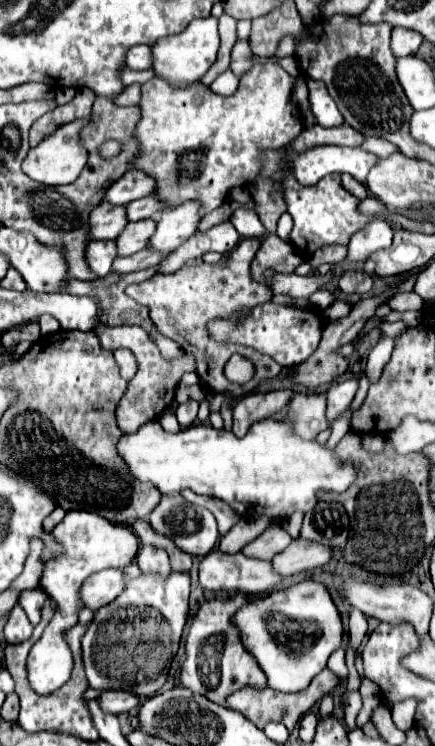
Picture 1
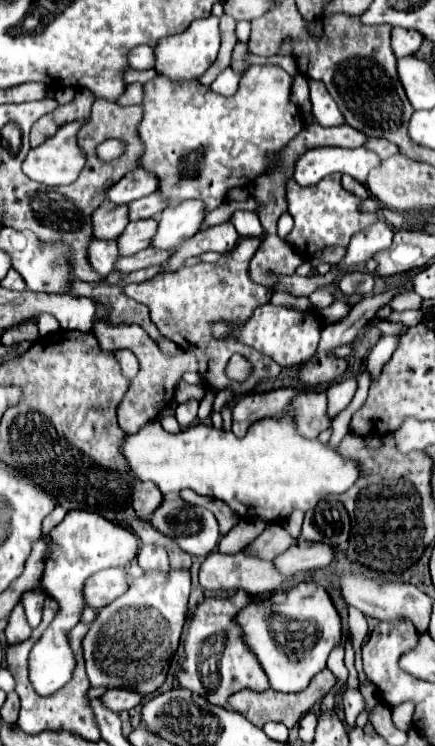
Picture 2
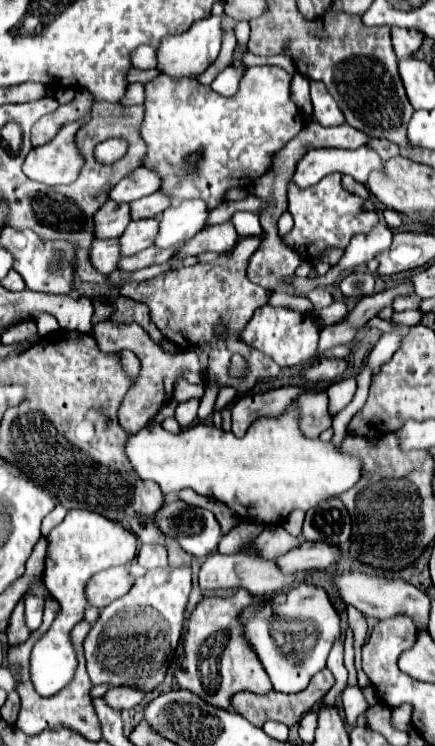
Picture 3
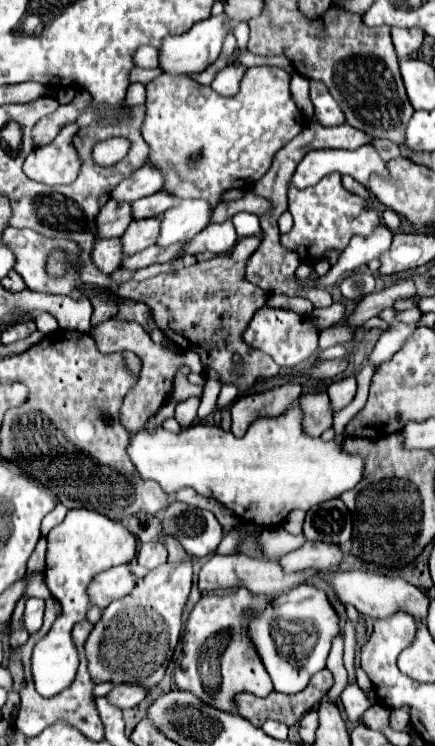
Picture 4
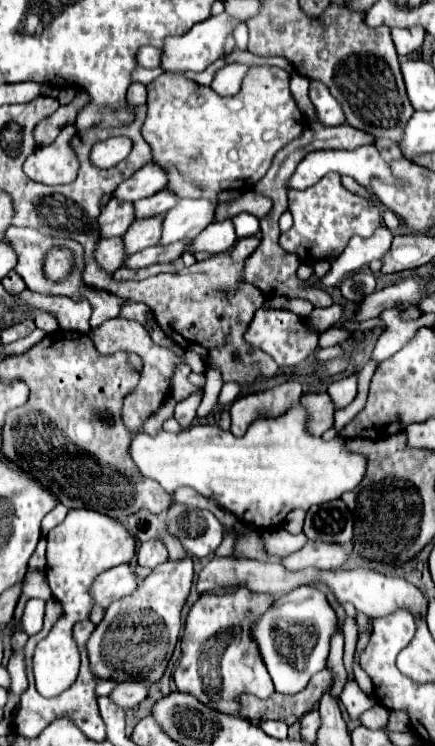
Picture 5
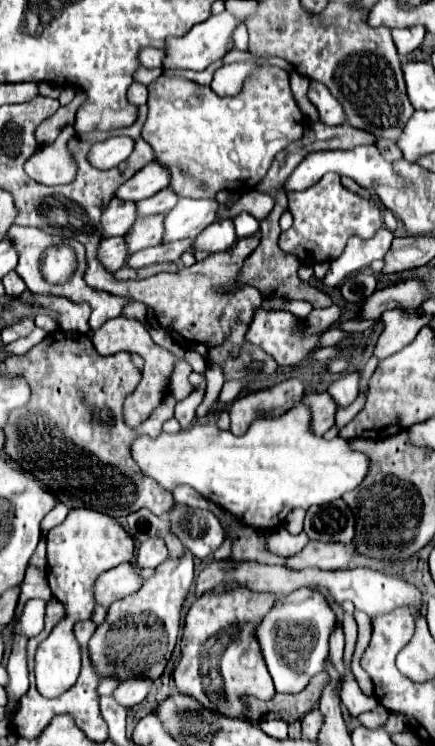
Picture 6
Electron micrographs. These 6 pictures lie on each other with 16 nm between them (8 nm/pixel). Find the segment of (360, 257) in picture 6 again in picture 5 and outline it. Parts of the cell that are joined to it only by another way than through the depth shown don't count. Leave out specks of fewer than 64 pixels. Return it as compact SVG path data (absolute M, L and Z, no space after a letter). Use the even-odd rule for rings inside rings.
M386 226L376 228L376 232L370 238L352 238L348 242L348 248L338 256L328 274L316 280L316 286L328 288L340 284L346 274L356 272L362 266L368 266L376 258L382 258L382 254L390 248L390 244L392 244L392 232Z

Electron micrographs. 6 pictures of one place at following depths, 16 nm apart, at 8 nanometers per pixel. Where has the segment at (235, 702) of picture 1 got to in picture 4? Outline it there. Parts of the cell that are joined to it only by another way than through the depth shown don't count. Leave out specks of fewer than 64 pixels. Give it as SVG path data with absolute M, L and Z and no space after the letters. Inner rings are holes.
M324 668L322 672L312 676L306 690L298 694L270 692L268 696L258 698L242 692L240 696L236 696L236 710L254 726L262 726L266 720L278 720L286 726L292 726L322 700L322 696L332 688L332 684L334 678L330 670Z

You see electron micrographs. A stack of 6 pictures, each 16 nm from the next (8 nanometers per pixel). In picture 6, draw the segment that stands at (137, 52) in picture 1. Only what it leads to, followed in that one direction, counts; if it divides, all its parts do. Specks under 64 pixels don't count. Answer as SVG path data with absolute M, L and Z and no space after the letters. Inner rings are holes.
M142 48L140 56L138 56L140 66L144 66L144 68L160 68L162 58L164 58L164 54L158 48Z

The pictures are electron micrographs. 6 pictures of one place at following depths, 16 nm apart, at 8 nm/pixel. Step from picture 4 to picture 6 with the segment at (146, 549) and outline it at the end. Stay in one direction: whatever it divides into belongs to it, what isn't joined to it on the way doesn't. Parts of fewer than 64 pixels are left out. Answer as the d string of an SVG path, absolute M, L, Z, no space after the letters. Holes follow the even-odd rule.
M156 538L154 542L142 542L140 544L140 550L138 550L138 566L142 568L156 568L158 564L162 564L164 560L168 558L168 550L166 550L166 544Z

